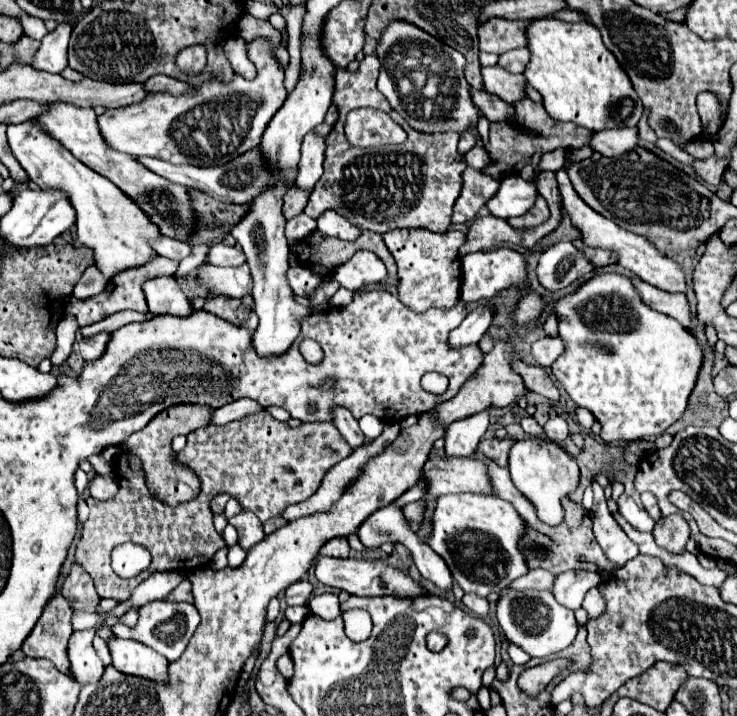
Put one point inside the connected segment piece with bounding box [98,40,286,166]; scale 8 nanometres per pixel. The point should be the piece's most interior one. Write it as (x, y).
(223, 120)

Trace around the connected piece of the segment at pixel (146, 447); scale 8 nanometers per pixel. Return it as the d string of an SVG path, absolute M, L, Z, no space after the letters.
M174 404L172 408L166 408L166 412L158 412L150 420L148 426L144 426L140 432L132 434L122 444L124 452L140 458L142 470L146 476L146 484L148 484L152 496L156 496L156 500L160 500L168 506L176 506L176 504L186 504L200 494L200 478L188 466L178 462L176 452L172 450L172 438L178 434L186 436L202 426L208 426L212 414L214 414L212 408L204 408L198 404Z

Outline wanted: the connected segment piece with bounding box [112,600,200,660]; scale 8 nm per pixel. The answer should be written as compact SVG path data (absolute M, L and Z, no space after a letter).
M154 600L154 602L148 602L146 606L142 606L138 610L140 618L138 618L138 624L134 628L128 628L124 624L114 624L112 626L112 632L120 638L134 638L134 640L140 640L142 644L154 648L156 652L160 652L162 656L166 656L168 660L178 660L180 654L184 652L188 640L192 638L198 622L200 622L200 616L198 616L198 610L194 608L194 604L188 604L188 602L170 602L170 600Z

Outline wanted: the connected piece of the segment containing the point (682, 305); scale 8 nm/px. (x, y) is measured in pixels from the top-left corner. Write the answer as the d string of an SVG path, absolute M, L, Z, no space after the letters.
M632 278L632 284L640 298L656 312L668 314L676 318L684 328L690 326L690 310L688 310L688 300L684 294L670 294L670 292L660 292L660 288L652 288L644 284L640 278Z

